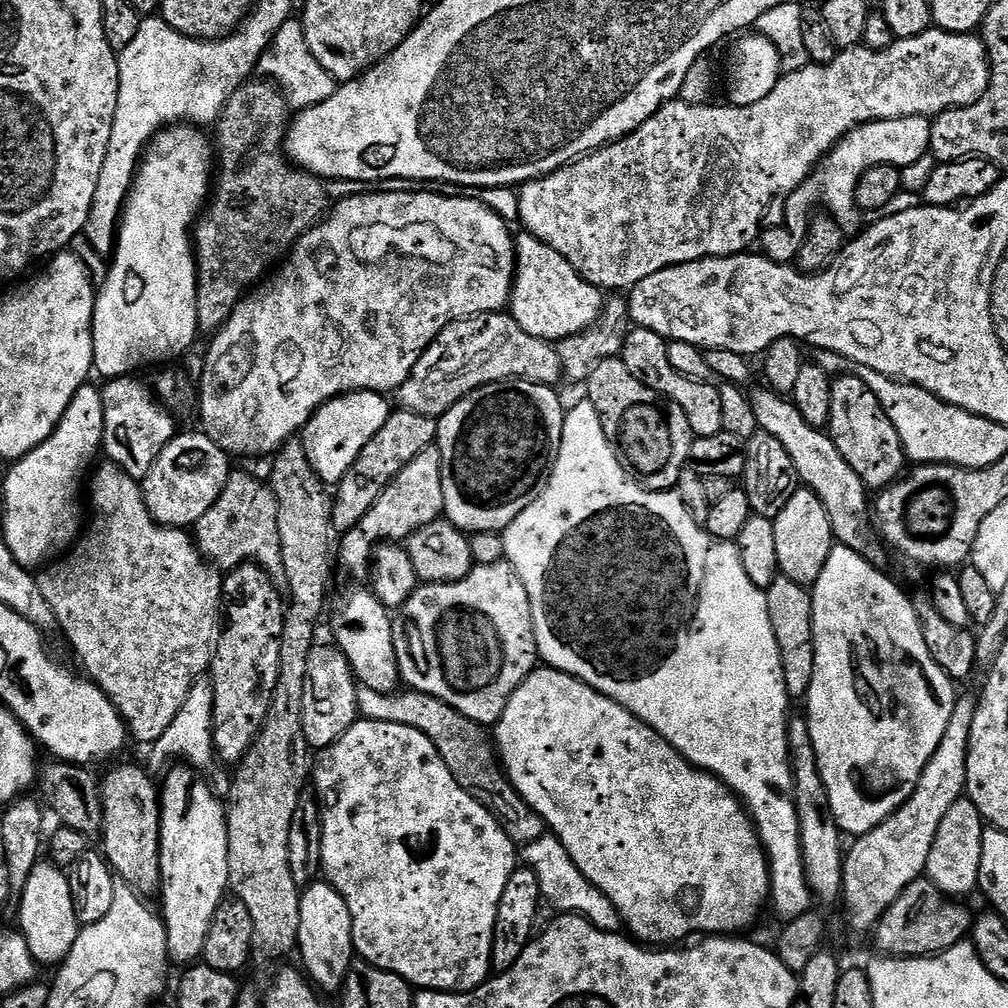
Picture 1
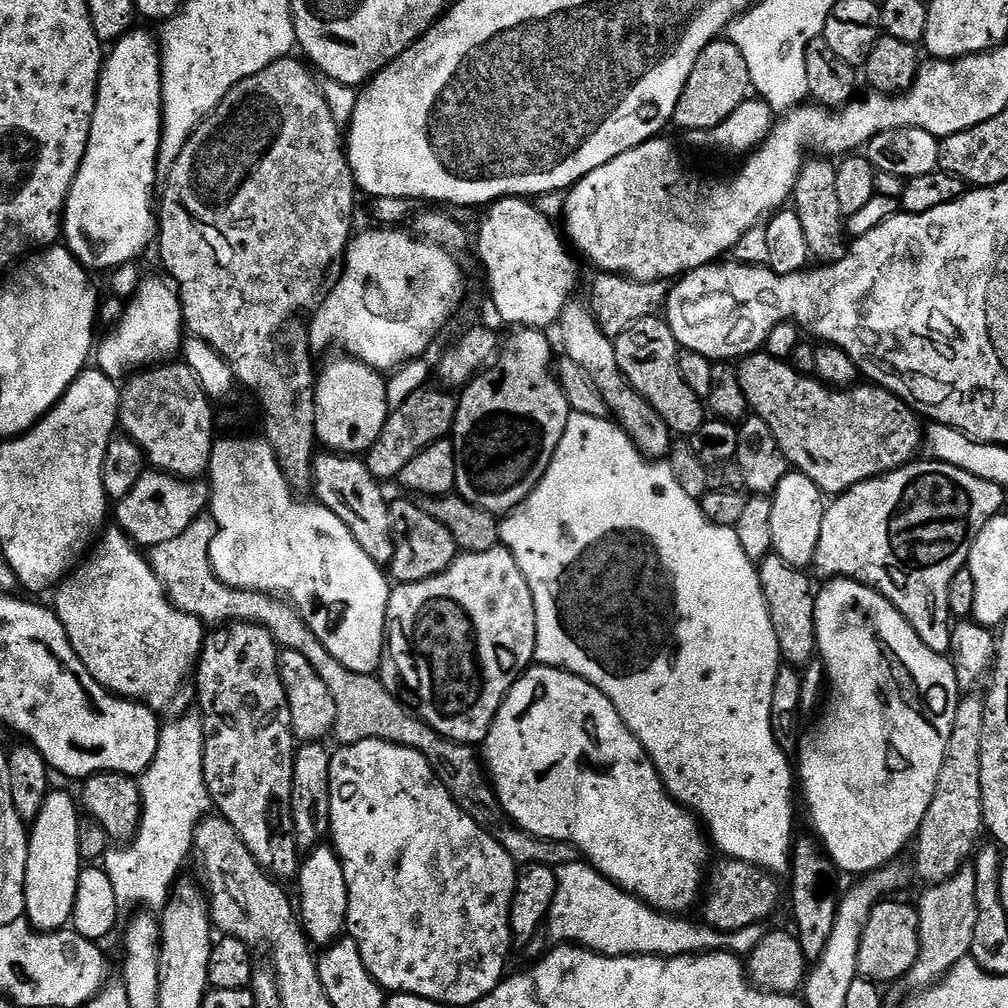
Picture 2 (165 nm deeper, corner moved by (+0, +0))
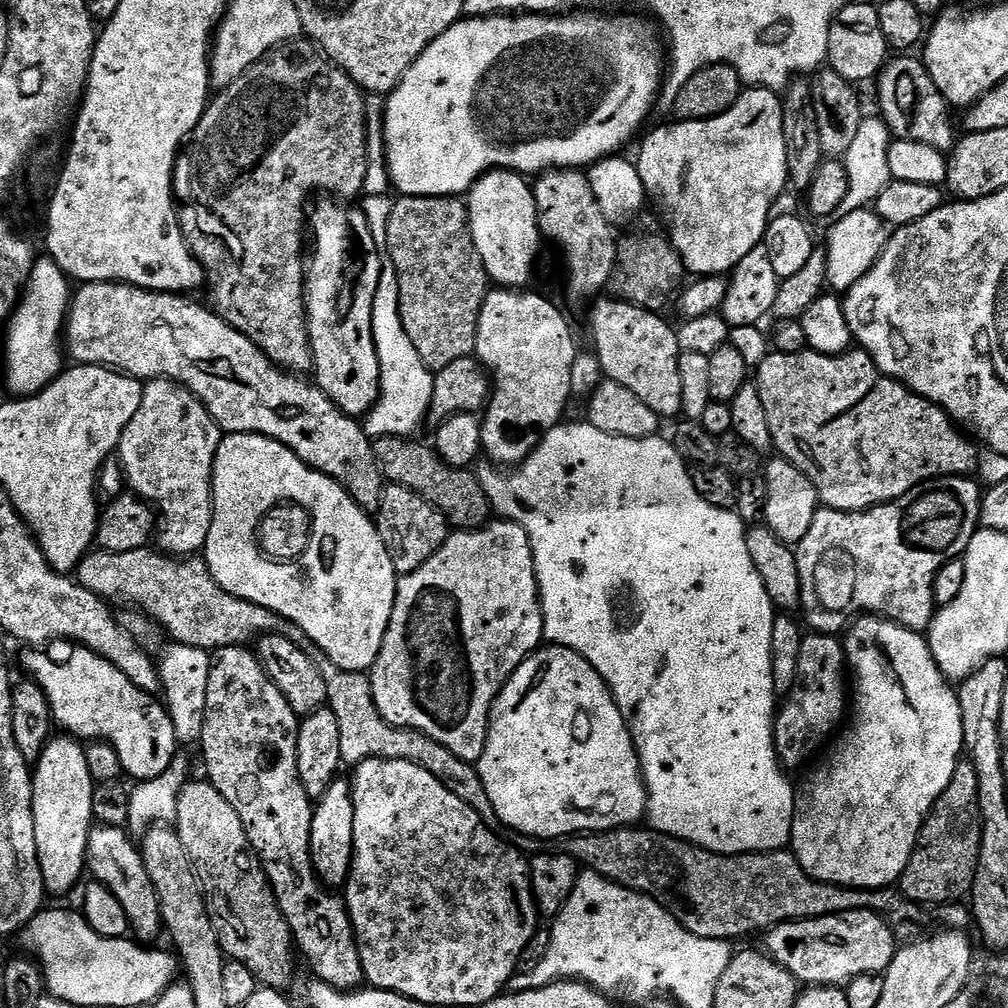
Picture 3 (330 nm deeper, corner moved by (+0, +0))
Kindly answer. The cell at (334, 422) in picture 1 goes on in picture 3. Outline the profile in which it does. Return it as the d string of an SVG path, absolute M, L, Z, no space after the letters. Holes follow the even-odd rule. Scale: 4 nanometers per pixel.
M327 199L310 212L310 232L316 235L316 241L310 244L304 286L314 380L347 416L364 418L380 396L380 363L372 333L372 307L382 252L376 248L366 214L359 207Z

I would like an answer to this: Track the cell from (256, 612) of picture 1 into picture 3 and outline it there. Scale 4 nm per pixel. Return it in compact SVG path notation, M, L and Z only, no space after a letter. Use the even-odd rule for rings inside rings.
M244 646L215 649L214 659L211 661L211 668L209 670L205 728L202 730L202 736L198 743L200 748L204 747L204 768L208 771L208 773L206 773L206 779L209 784L213 784L218 790L218 794L222 794L222 798L226 798L226 802L230 802L230 806L234 806L234 810L238 810L238 818L242 818L242 826L246 830L248 840L252 844L253 850L256 851L256 855L260 857L260 864L264 867L264 872L268 876L268 884L272 888L272 893L276 895L278 906L290 926L295 947L298 949L299 955L301 952L301 954L308 959L309 966L312 967L311 975L317 980L334 986L340 992L354 992L365 983L364 971L362 970L362 958L360 957L360 951L356 945L356 931L352 928L352 919L348 917L348 906L345 897L337 894L335 891L329 890L326 885L321 882L319 874L314 870L312 851L310 850L310 830L312 829L312 810L314 804L313 801L308 799L306 790L302 790L302 782L298 778L296 747L298 746L299 729L300 720L294 714L290 702L286 702L286 698L278 690L278 686L274 686L272 679L265 674L263 666L260 665L260 657L256 655L255 651L249 650Z

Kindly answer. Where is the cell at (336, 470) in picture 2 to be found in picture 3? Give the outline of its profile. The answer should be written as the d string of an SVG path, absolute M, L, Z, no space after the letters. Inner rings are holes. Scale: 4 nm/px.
M101 282L99 284L81 283L77 288L80 289L77 292L75 289L74 295L71 297L66 321L66 352L69 357L70 355L73 356L73 361L76 364L98 364L109 370L135 376L141 382L159 380L161 378L165 380L179 380L180 383L188 385L188 389L208 407L208 413L215 418L217 424L220 425L225 433L257 432L260 436L269 436L271 440L277 440L278 443L285 444L296 457L302 462L309 464L314 470L318 470L322 474L326 474L338 481L350 494L350 498L354 498L354 502L358 502L358 506L364 512L374 514L380 509L380 499L384 493L386 481L382 473L380 473L378 462L374 458L372 440L368 433L364 431L363 423L355 416L347 416L321 390L319 384L295 372L285 372L257 344L252 342L246 334L242 334L234 326L227 324L222 317L217 316L212 311L211 307L205 306L203 303L201 303L202 305L195 304L194 301L188 300L192 298L189 298L187 295L173 294L170 292L149 292L147 288L136 288L132 284L121 284L119 282Z

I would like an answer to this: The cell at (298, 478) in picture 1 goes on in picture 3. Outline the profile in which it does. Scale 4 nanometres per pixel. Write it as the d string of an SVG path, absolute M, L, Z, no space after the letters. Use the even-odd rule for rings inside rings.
M297 38L295 40L289 40L287 44L282 44L278 48L272 49L272 51L267 52L265 56L259 60L254 66L250 66L243 72L243 74L233 82L233 84L228 85L227 88L217 91L215 95L211 97L208 109L202 114L202 118L198 122L198 126L194 131L192 131L190 137L190 143L188 152L187 148L181 151L176 158L176 171L172 174L172 191L179 204L179 214L180 214L180 228L184 231L184 237L188 243L188 247L192 250L192 255L196 257L197 262L204 267L207 279L210 283L207 285L208 288L208 300L207 303L210 305L213 312L217 316L220 316L225 320L230 326L234 326L242 334L246 334L248 338L259 348L263 350L264 353L270 359L272 359L280 368L283 368L285 372L295 372L297 374L308 374L313 371L314 361L312 359L312 339L308 333L308 307L304 305L304 286L306 283L306 240L304 244L303 232L306 232L306 209L309 207L308 199L311 198L312 192L316 192L319 188L332 188L331 195L333 197L339 198L344 202L352 202L356 195L359 197L364 191L364 183L366 182L366 170L367 170L367 141L368 141L368 130L366 127L367 118L367 106L365 104L365 93L362 91L359 84L356 84L350 78L350 74L346 74L342 71L335 63L330 59L324 51L321 51L316 44L307 38Z

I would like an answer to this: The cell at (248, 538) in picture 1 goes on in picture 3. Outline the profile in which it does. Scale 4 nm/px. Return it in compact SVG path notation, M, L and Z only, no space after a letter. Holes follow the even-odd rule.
M145 546L125 552L93 550L80 563L78 582L94 595L110 602L121 600L124 604L141 608L140 612L149 621L157 620L177 644L205 650L234 648L251 645L261 636L278 632L290 638L290 642L303 652L313 651L312 639L294 622L283 620L276 612L222 590L203 558L177 558L160 550L151 552L150 549Z

